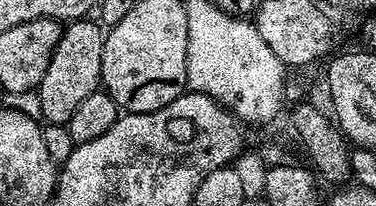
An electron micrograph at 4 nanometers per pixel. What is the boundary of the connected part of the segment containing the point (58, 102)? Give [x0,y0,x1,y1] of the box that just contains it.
[37,20,105,126]

